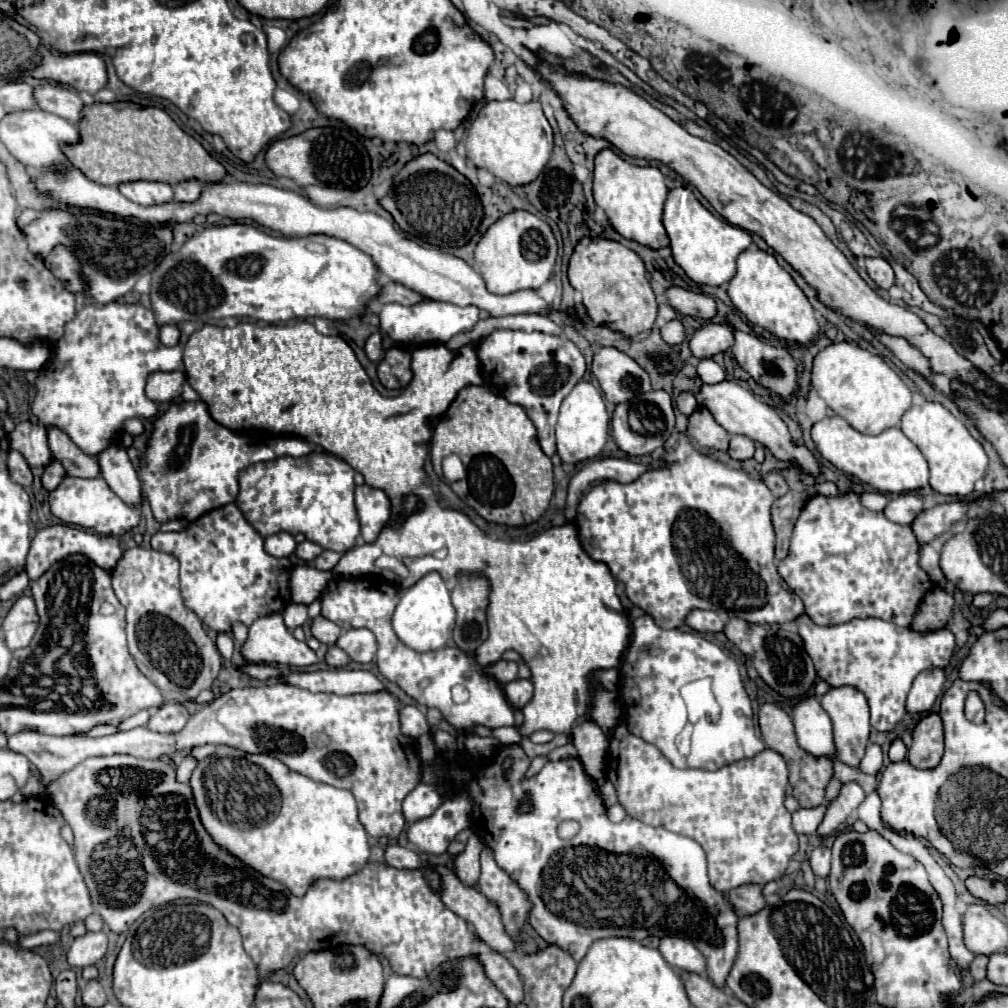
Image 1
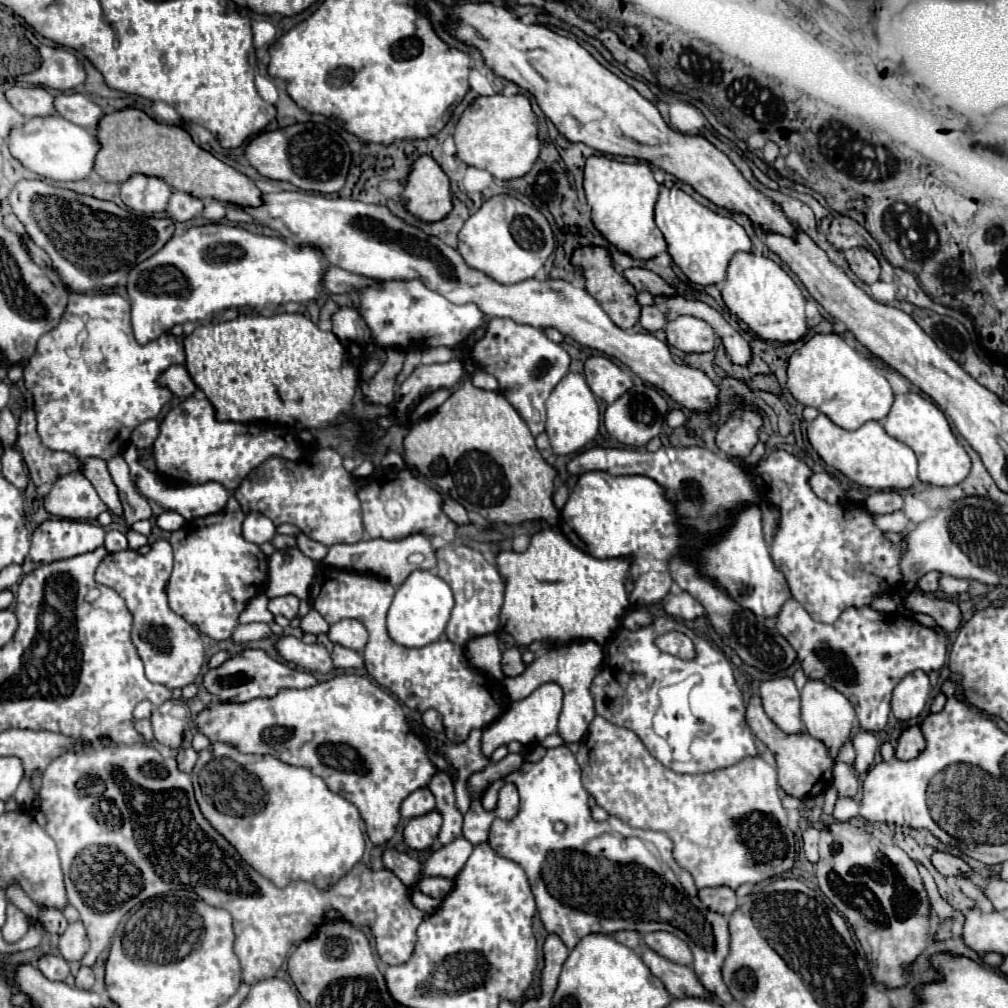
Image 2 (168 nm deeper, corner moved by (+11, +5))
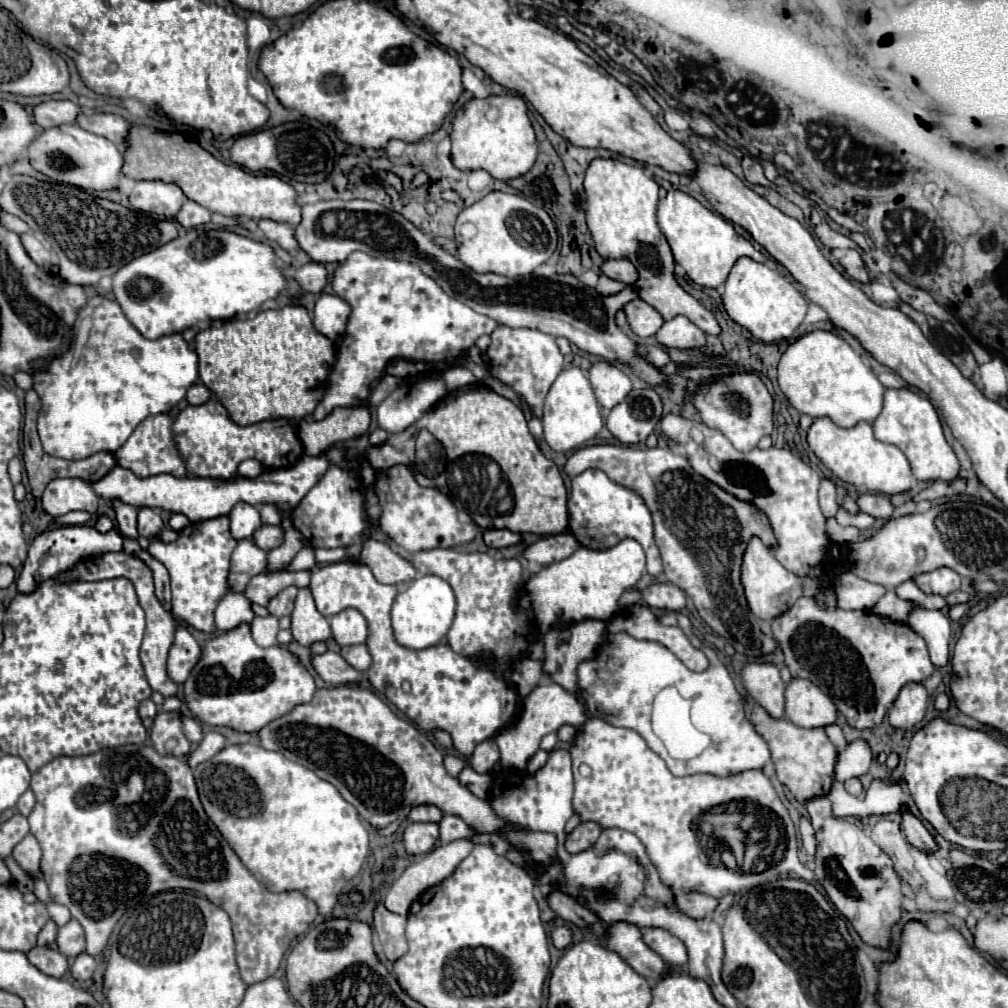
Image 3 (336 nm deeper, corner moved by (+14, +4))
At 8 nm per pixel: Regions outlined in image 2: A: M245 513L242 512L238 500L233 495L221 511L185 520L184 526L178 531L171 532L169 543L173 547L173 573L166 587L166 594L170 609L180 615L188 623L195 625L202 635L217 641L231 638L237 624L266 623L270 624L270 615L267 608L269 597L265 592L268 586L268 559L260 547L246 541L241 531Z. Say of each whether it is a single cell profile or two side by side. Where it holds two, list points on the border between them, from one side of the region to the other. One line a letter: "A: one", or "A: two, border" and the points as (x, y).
A: two, border (264, 594), (257, 594), (243, 608), (237, 619), (239, 623)

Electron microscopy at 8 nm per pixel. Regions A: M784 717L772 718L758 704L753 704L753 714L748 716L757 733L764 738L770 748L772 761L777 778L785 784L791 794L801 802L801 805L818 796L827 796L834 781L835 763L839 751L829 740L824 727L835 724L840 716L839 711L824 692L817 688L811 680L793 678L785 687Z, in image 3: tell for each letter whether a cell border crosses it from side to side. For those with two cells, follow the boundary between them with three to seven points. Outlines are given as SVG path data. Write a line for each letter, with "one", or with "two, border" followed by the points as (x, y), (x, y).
A: two, border (784, 718), (802, 727), (820, 726), (823, 728)

